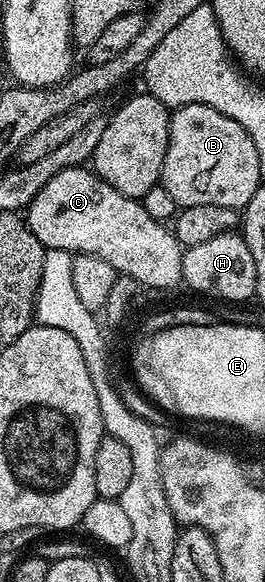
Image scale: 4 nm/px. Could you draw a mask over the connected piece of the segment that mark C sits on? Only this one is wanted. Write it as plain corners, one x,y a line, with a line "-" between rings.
87,167
63,169
53,175
42,187
40,193
25,209
28,227
37,235
44,250
64,249
67,253
78,255
88,253
105,259
116,274
131,277
140,287
151,289
171,289
183,281
184,246
179,244
174,232
164,222
155,221
149,211
145,211
142,200
121,195
109,183
100,179
99,174

